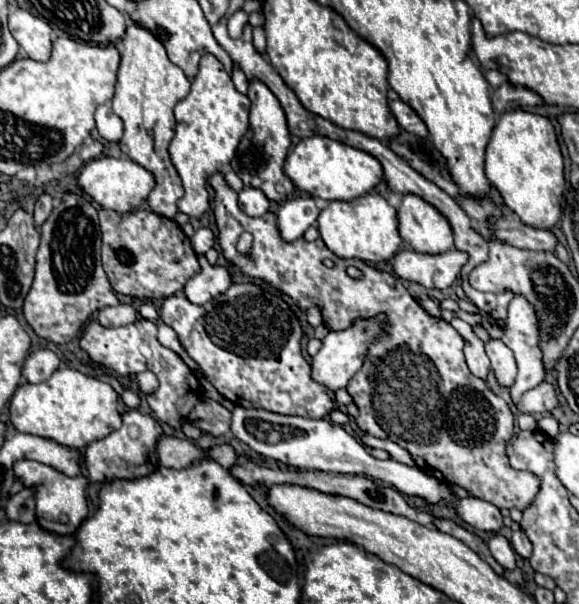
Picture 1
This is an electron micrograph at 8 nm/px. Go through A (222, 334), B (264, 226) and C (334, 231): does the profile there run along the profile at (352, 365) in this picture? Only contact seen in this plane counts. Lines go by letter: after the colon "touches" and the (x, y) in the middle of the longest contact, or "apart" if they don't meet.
A: touches (315, 380)
B: touches (368, 345)
C: apart

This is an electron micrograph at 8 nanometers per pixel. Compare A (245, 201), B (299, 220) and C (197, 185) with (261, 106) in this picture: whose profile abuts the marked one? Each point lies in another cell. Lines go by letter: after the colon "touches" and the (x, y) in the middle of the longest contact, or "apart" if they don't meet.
A: touches (265, 194)
B: touches (287, 198)
C: touches (245, 130)

